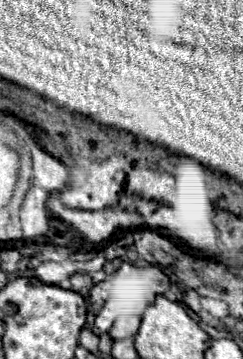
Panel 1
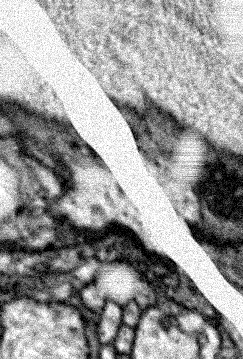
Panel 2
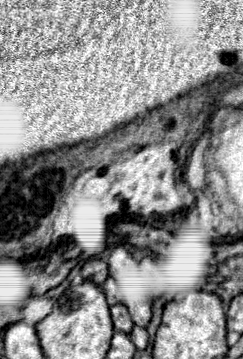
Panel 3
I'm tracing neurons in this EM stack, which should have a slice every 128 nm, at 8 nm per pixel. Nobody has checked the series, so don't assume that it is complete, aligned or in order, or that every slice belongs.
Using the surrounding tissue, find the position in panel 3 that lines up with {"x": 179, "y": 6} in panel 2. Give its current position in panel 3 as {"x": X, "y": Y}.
{"x": 81, "y": 35}

